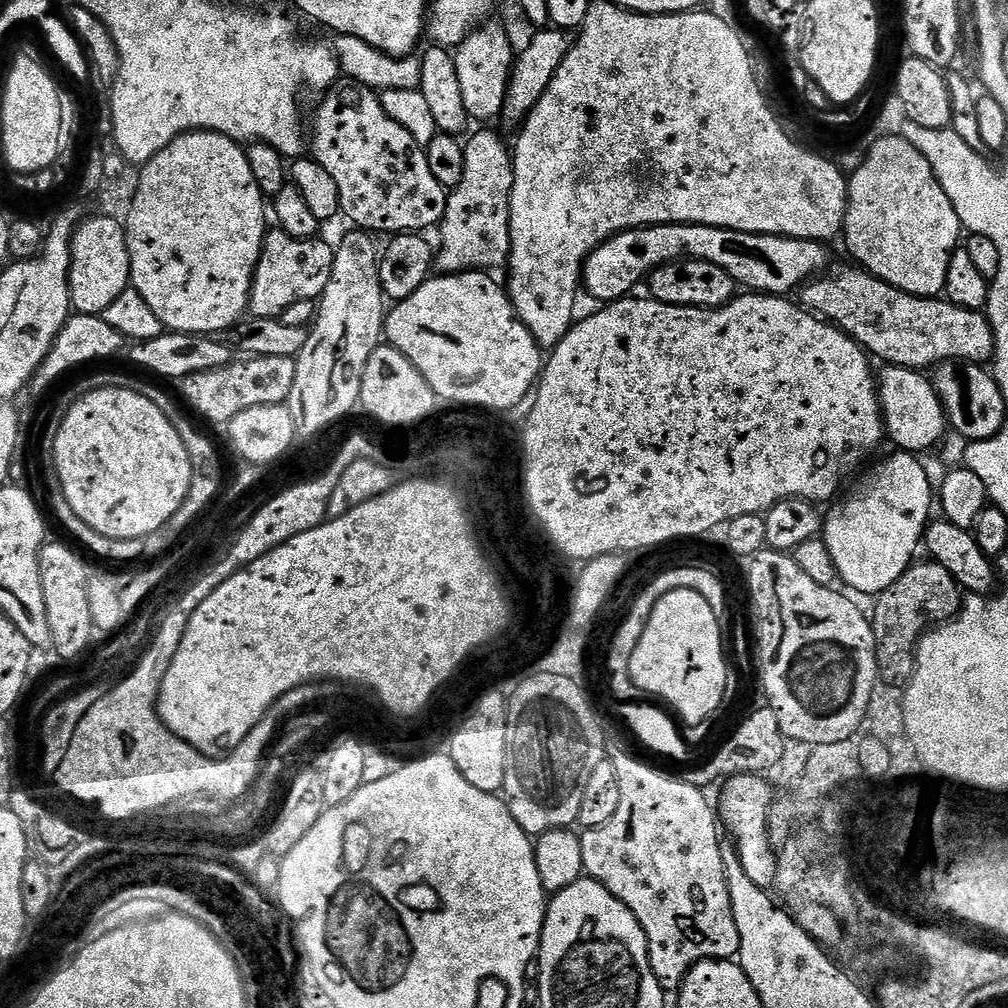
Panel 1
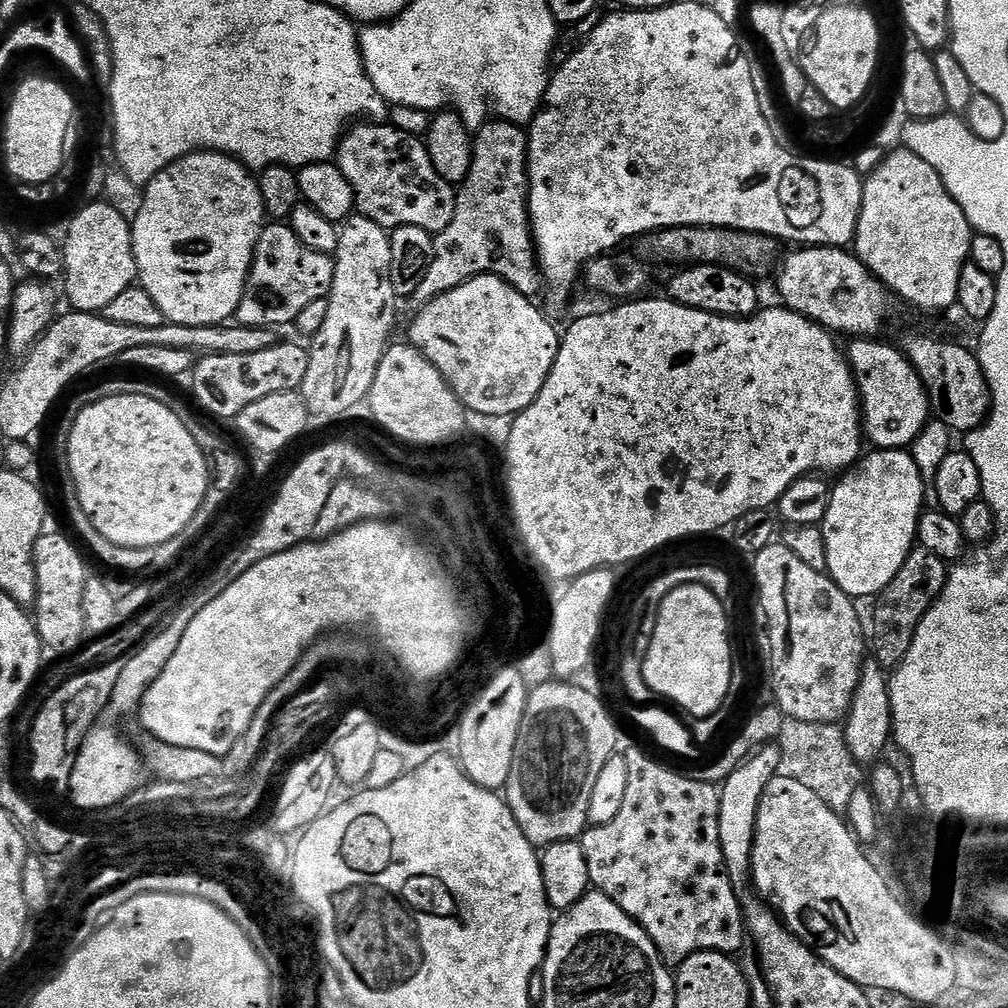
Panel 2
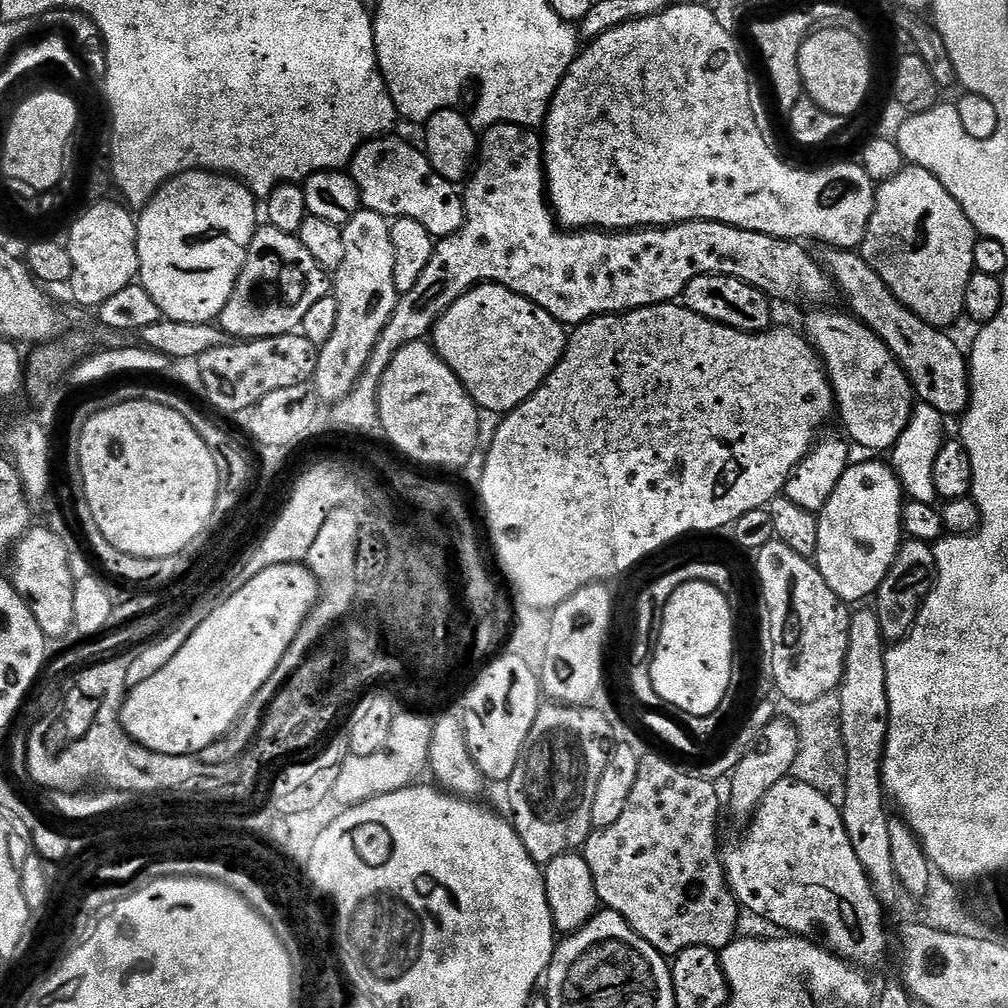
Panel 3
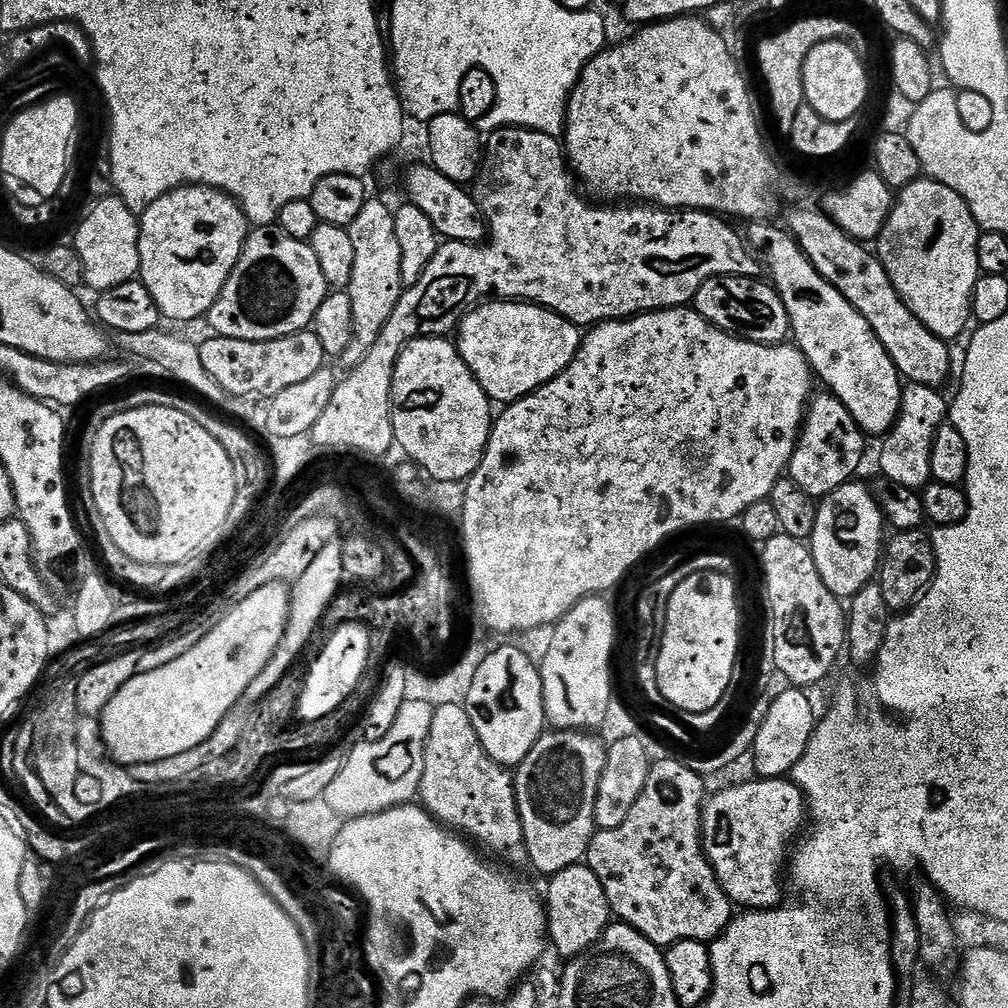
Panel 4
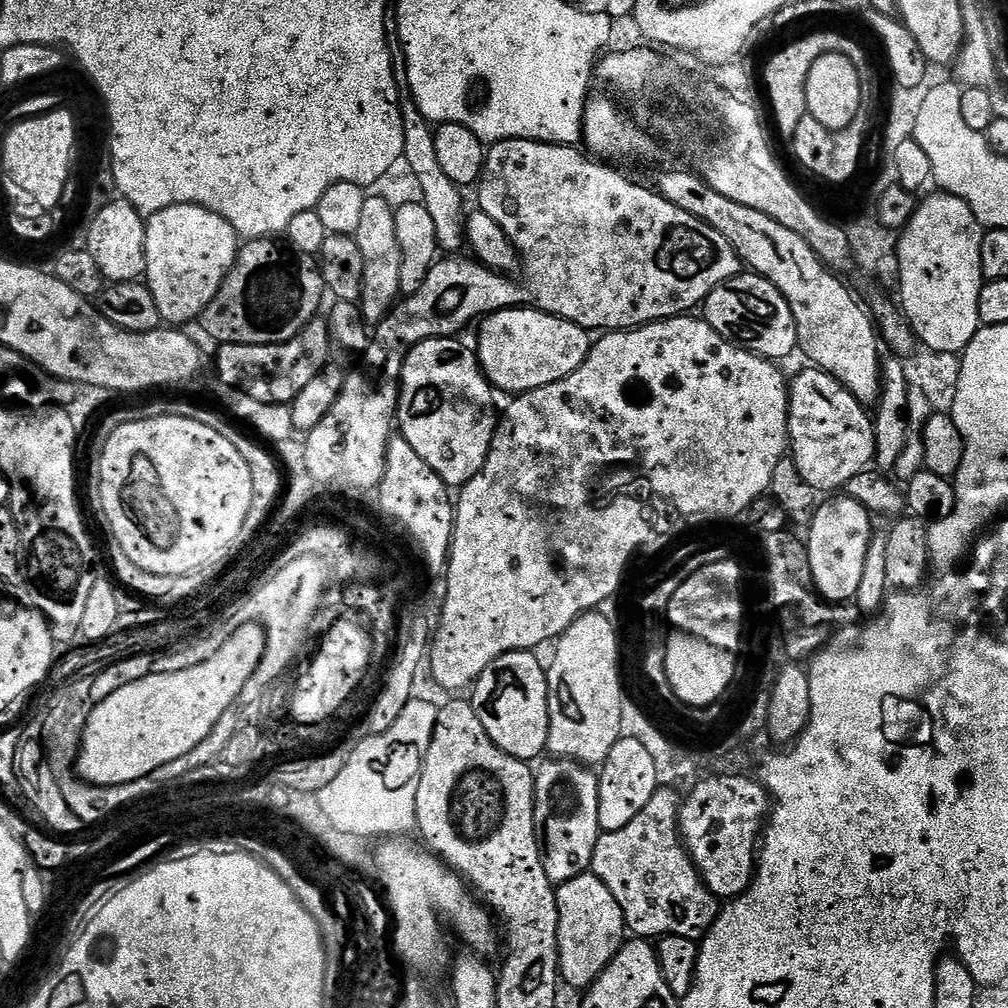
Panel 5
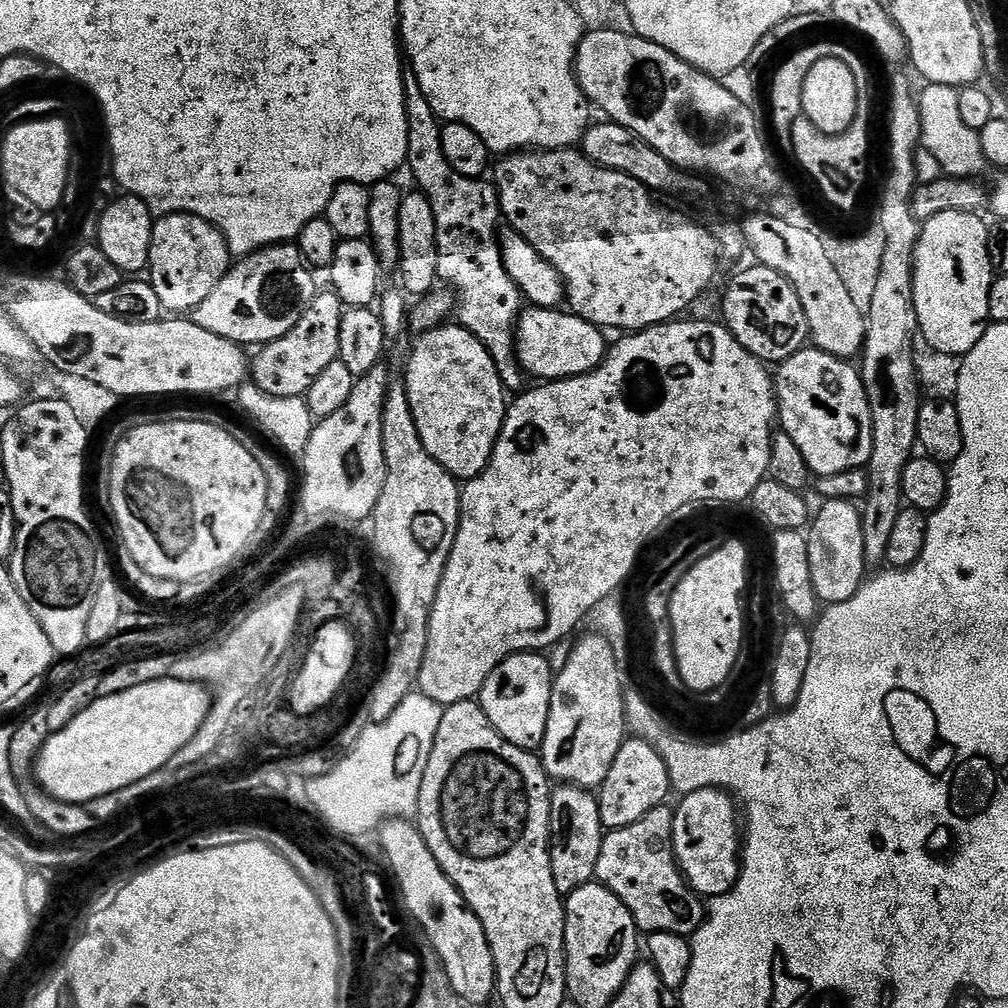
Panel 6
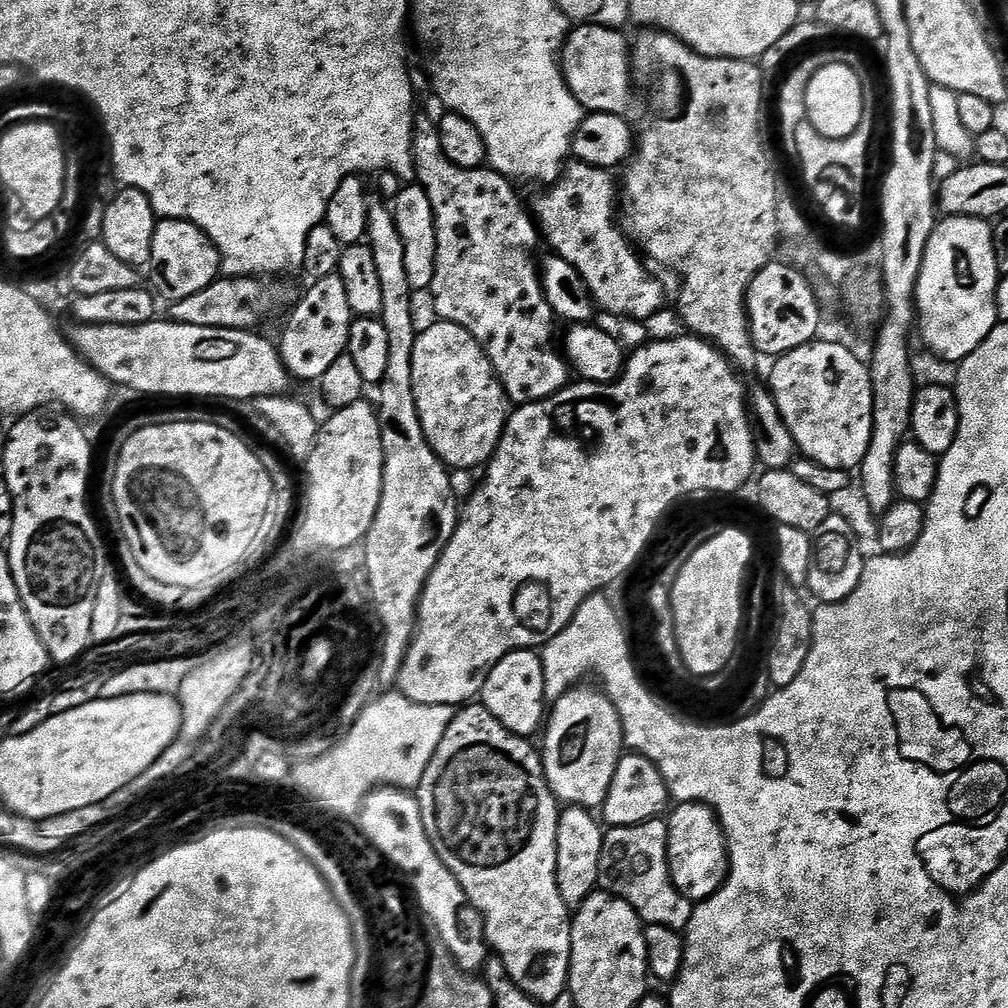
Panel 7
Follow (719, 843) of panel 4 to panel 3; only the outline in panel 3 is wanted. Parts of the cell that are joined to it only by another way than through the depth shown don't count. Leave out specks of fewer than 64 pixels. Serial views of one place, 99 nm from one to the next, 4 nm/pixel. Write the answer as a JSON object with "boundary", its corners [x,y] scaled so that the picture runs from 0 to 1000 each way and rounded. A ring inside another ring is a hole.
{"boundary":[[[785,772],[772,776],[772,780],[768,780],[768,784],[764,784],[764,788],[760,788],[760,792],[756,792],[749,810],[745,811],[744,816],[741,818],[741,820],[743,819],[742,826],[727,841],[719,840],[717,842],[718,867],[722,870],[722,879],[726,883],[726,888],[730,890],[731,897],[739,906],[747,905],[752,912],[763,913],[775,926],[796,929],[799,933],[813,935],[821,943],[836,948],[838,952],[850,958],[869,956],[876,950],[877,943],[881,940],[881,925],[877,922],[879,902],[869,890],[869,884],[861,874],[861,868],[855,855],[851,855],[851,847],[847,847],[847,839],[843,839],[843,827],[839,827],[839,819],[833,810],[833,802],[830,799],[825,799],[825,792],[822,787],[813,786],[799,776]]]}

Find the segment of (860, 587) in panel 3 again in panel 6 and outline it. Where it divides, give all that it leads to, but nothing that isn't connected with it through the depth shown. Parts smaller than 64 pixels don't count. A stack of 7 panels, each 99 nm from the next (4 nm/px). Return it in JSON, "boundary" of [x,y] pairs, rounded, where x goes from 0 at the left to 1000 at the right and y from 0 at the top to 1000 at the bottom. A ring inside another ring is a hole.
{"boundary":[[[819,496],[813,502],[814,504],[811,508],[809,505],[800,528],[810,593],[818,600],[839,597],[847,593],[859,574],[854,505],[844,496]]]}

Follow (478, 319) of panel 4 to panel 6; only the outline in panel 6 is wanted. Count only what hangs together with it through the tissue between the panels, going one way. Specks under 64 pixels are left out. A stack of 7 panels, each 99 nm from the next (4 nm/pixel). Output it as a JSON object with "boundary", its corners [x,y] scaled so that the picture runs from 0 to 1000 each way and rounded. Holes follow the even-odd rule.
{"boundary":[[[524,304],[517,309],[516,316],[512,318],[510,352],[525,374],[537,373],[535,376],[540,379],[563,377],[566,373],[579,373],[583,369],[588,369],[599,358],[599,333],[600,330],[596,326],[581,319],[576,313],[567,313],[566,309]]]}

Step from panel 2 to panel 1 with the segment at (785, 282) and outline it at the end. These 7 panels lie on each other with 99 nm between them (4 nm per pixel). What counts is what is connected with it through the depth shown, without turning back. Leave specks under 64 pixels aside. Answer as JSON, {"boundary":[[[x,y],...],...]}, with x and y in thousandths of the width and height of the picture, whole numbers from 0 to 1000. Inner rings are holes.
{"boundary":[[[852,264],[844,265],[837,266],[834,270],[825,268],[813,276],[803,278],[793,291],[795,294],[792,294],[792,298],[801,309],[835,326],[870,358],[878,357],[876,359],[878,362],[890,365],[925,367],[941,359],[976,363],[987,354],[986,327],[975,309],[967,306],[951,306],[949,302],[943,302],[939,296],[908,294],[883,284],[878,278],[872,278],[864,270]]]}

